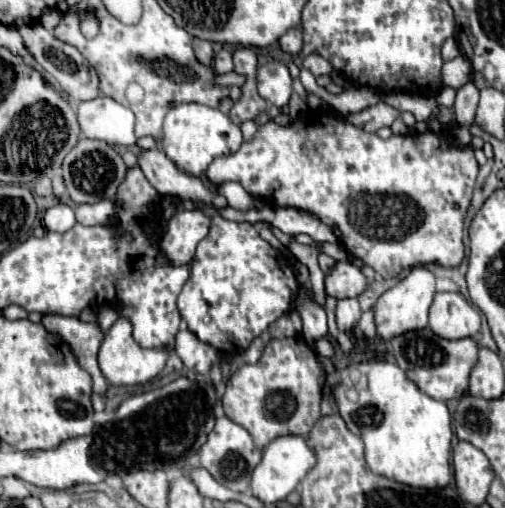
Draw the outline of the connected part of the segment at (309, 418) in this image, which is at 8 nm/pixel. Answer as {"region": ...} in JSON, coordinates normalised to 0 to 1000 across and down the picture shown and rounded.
{"region":[[[600,663],[537,667],[529,683],[521,687],[517,707],[505,719],[481,719],[457,738],[438,793],[442,793],[446,817],[469,837],[485,841],[497,852],[509,880],[529,880],[541,864],[560,856],[608,856],[608,848],[636,821],[632,797],[636,797],[640,746],[644,746],[644,734],[628,711],[628,699]]]}

